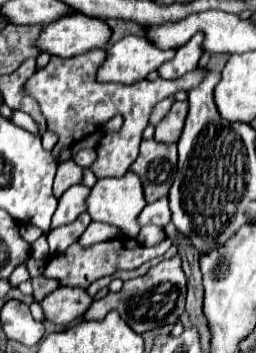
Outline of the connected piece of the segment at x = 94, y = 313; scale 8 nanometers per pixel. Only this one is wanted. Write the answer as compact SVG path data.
M173 256L169 260L161 260L157 266L153 266L147 274L127 280L121 288L121 292L113 294L109 292L105 298L95 300L91 308L83 314L83 320L101 320L109 312L117 310L121 318L131 326L133 332L143 334L147 330L155 330L167 324L179 322L179 316L185 310L185 294L187 294L187 280L181 268L181 256Z

